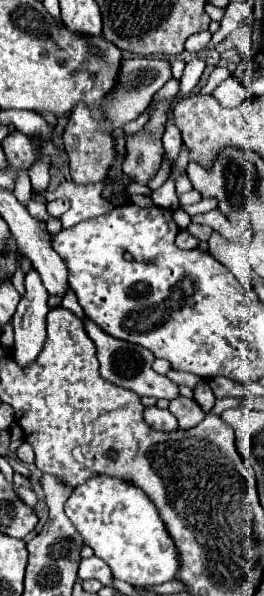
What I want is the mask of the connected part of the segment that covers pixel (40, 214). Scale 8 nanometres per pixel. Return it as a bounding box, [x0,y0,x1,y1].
[27,199,54,222]

